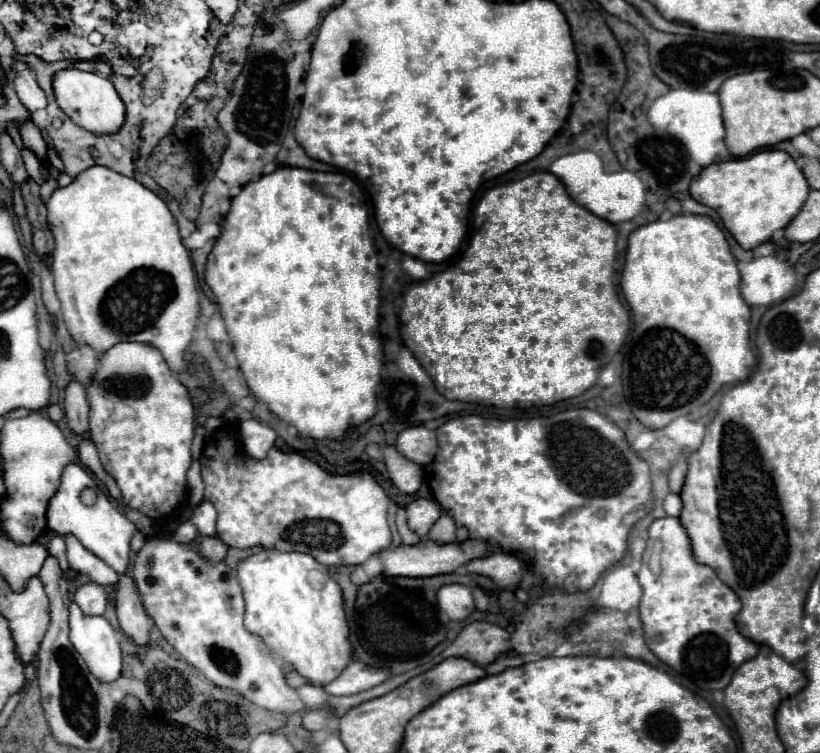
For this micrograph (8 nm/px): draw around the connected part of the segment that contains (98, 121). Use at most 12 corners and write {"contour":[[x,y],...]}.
{"contour":[[55,74],[59,108],[93,134],[121,130],[127,110],[109,78]]}

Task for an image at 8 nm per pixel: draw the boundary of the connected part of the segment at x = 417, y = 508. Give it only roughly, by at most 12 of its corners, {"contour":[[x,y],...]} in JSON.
{"contour":[[417,498],[407,506],[407,524],[421,538],[429,534],[439,508]]}

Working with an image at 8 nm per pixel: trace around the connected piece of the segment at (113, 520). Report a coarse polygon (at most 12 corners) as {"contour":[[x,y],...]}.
{"contour":[[63,470],[51,532],[73,534],[117,574],[129,566],[137,526],[103,492],[93,478]]}

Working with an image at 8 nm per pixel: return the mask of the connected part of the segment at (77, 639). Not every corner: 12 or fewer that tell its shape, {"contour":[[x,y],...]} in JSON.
{"contour":[[69,606],[69,640],[99,682],[121,676],[119,634]]}

